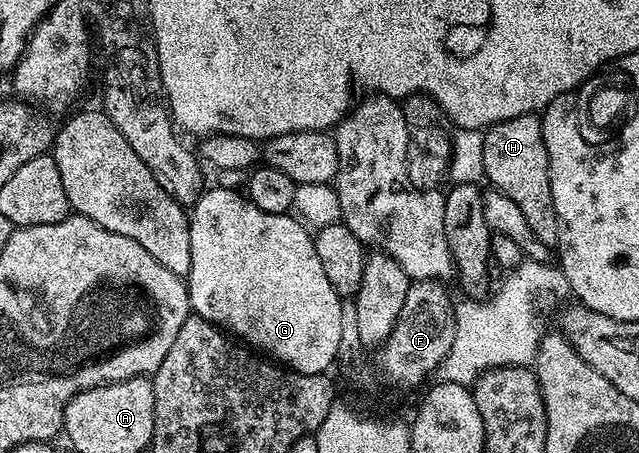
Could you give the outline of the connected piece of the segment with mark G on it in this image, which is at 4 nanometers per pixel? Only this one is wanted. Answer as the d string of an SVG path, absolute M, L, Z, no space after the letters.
M217 186L207 187L203 191L202 197L189 209L188 215L190 218L192 266L190 267L190 275L185 277L184 283L186 289L190 292L190 307L193 315L204 317L209 324L233 334L243 345L265 354L271 361L289 368L291 372L303 372L304 374L325 373L327 371L326 367L339 359L340 318L344 315L344 308L342 308L344 300L343 297L338 295L338 291L334 289L332 282L328 282L328 278L324 274L324 266L320 266L320 257L316 254L311 229L301 219L295 218L293 215L268 214L264 210L260 210L241 191Z

